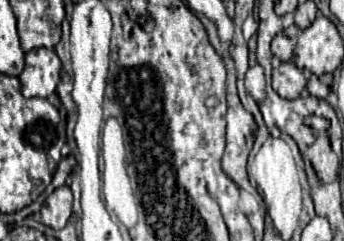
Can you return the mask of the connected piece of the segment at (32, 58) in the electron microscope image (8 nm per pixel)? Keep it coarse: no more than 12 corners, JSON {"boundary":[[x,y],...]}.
{"boundary":[[32,49],[20,73],[24,97],[50,97],[62,63],[54,49]]}

